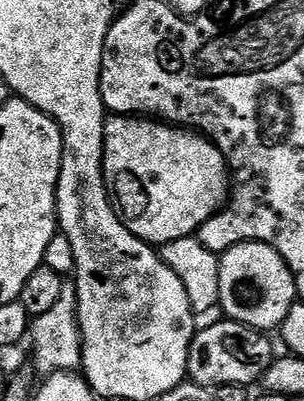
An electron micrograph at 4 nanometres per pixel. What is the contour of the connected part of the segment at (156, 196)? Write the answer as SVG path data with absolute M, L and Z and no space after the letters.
M114 114L107 119L102 173L110 202L124 226L136 238L151 246L161 246L176 242L176 238L195 235L204 222L222 211L232 187L232 177L222 151L205 135L138 114Z

